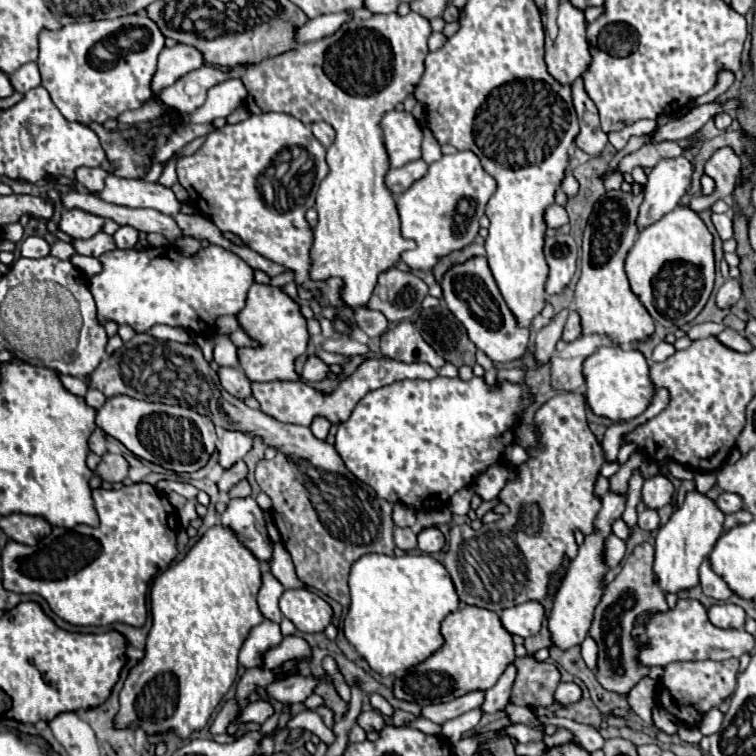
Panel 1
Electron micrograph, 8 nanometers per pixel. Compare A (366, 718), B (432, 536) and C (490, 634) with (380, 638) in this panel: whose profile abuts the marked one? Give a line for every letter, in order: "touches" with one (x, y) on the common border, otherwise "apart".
A: apart
B: touches (424, 552)
C: touches (441, 635)

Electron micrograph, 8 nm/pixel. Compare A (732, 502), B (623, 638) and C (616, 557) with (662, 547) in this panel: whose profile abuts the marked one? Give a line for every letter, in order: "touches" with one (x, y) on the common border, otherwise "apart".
A: touches (719, 508)
B: touches (654, 559)
C: apart

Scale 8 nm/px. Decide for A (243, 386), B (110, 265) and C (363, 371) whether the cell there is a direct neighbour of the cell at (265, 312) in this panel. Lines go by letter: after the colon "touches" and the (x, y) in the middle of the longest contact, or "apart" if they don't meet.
A: touches (245, 374)
B: touches (246, 297)
C: touches (275, 380)

